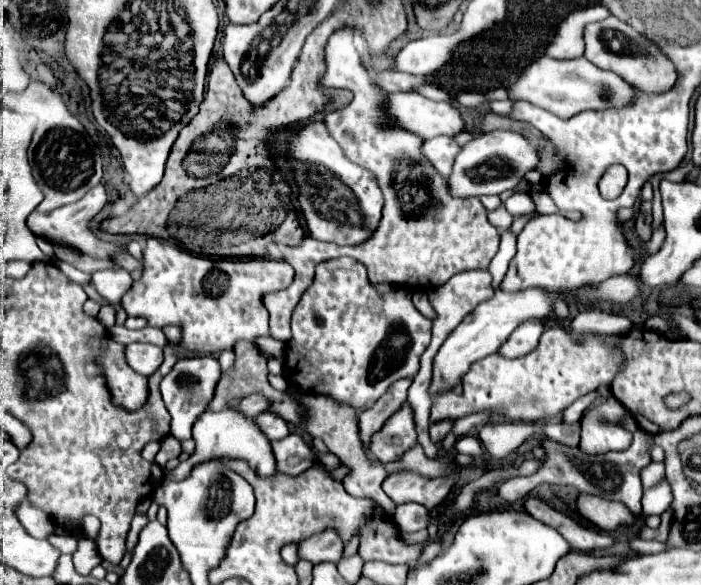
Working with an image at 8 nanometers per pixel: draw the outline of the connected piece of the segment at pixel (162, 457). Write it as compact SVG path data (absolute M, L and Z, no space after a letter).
M167 434L167 436L161 440L161 450L159 450L155 462L163 468L169 458L175 458L175 456L179 456L179 454L181 454L181 442L179 442L177 438L171 438L171 434Z

